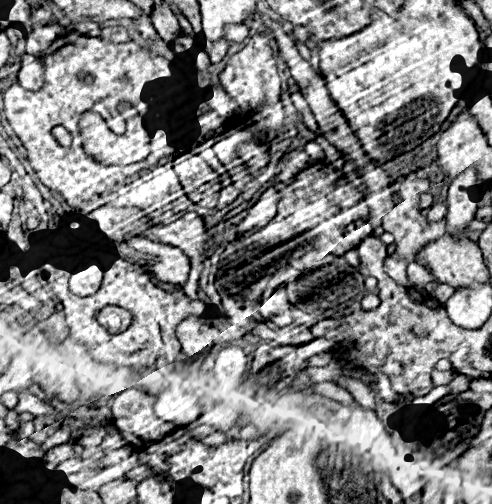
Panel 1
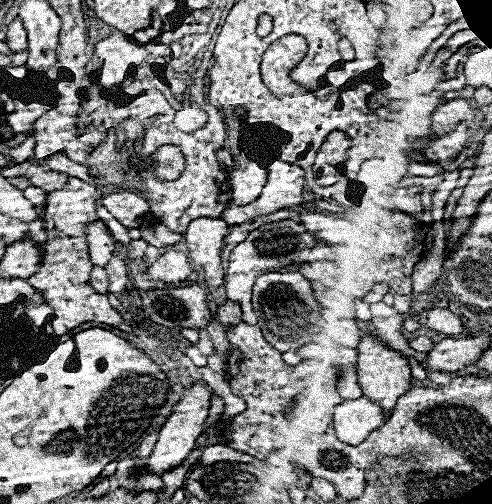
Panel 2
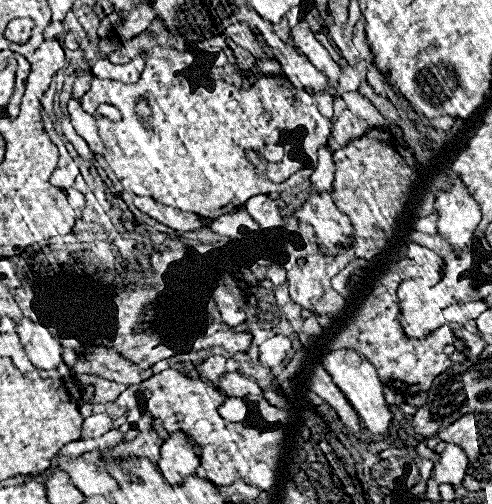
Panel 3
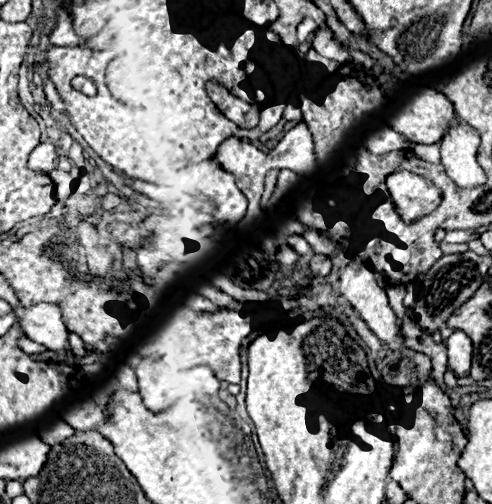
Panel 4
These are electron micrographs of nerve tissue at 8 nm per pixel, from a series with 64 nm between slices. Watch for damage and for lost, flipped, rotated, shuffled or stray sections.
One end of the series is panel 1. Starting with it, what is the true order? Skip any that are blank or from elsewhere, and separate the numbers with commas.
1, 2, 4, 3

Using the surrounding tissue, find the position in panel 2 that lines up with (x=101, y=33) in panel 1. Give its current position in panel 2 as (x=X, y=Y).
(x=377, y=8)

